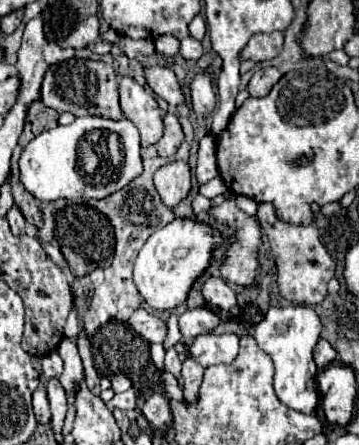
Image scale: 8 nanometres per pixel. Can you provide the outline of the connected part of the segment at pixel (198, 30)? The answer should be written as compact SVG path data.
M195 16L193 22L189 24L189 34L197 40L201 40L205 36L205 20L201 16Z

